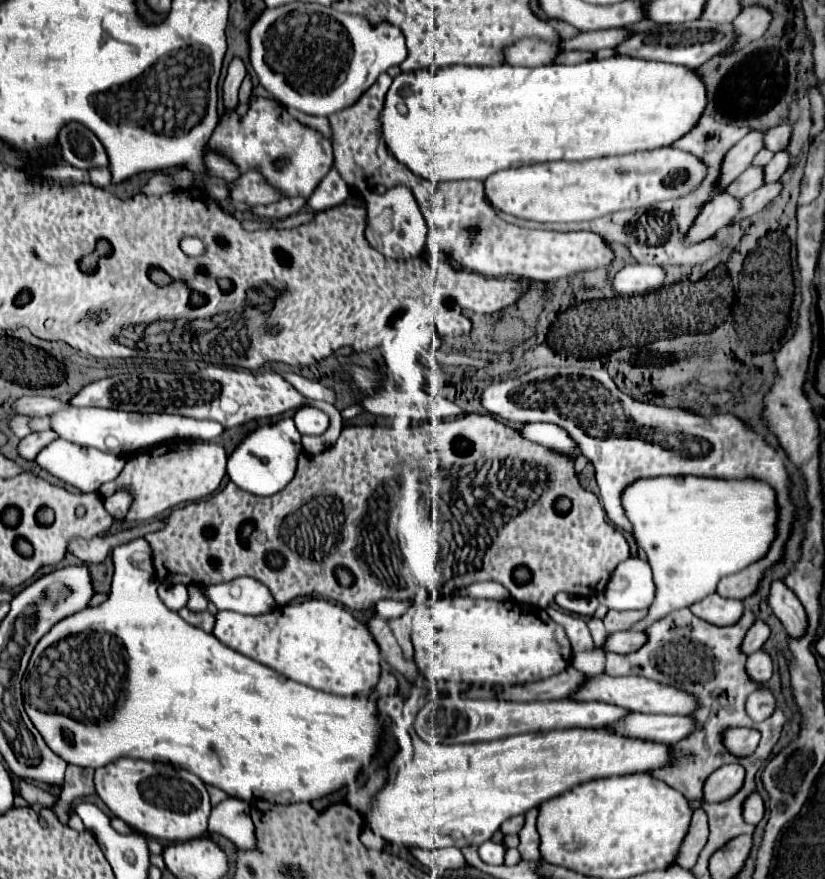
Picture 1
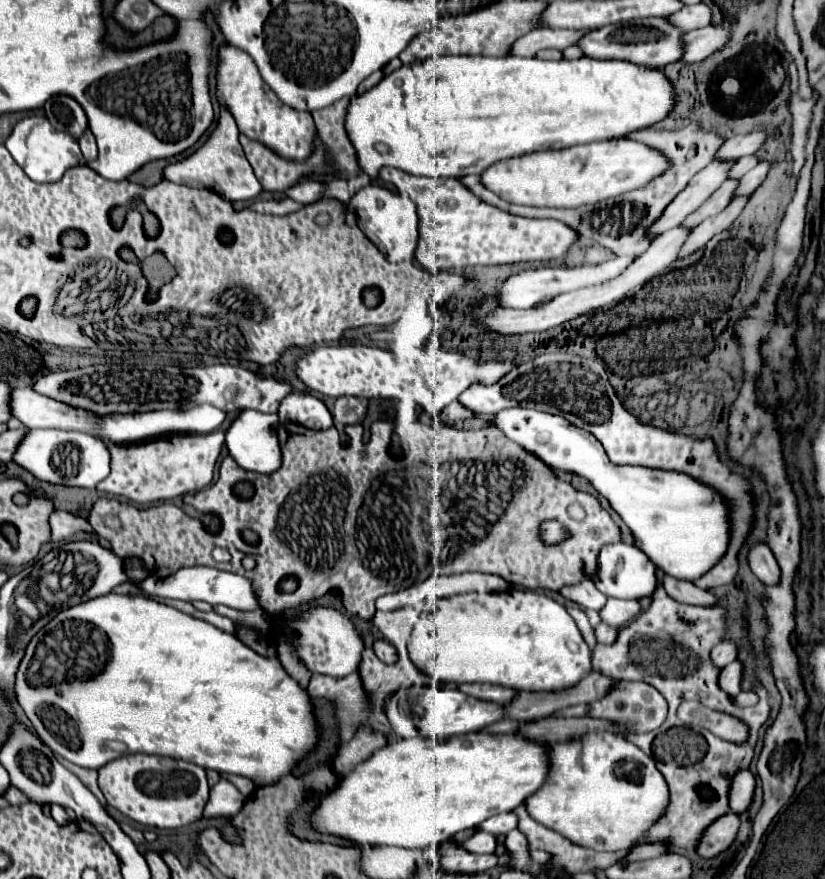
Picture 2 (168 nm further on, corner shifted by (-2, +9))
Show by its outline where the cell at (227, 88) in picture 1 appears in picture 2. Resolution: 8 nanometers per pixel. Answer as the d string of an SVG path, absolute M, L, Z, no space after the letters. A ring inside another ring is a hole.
M221 107L221 117L217 121L217 127L209 135L205 145L201 149L197 149L193 155L185 157L183 161L167 165L163 169L163 179L173 181L173 183L183 183L183 185L189 185L189 187L211 189L211 191L219 193L221 197L225 197L227 201L255 199L263 191L263 187L259 185L259 181L257 181L237 137L239 137L239 129L235 125L233 115L229 113L229 109Z

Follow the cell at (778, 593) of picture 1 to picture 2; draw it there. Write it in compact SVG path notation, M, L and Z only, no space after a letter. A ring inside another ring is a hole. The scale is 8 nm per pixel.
M757 545L749 553L749 565L751 571L769 587L779 585L781 581L781 569L767 545Z

